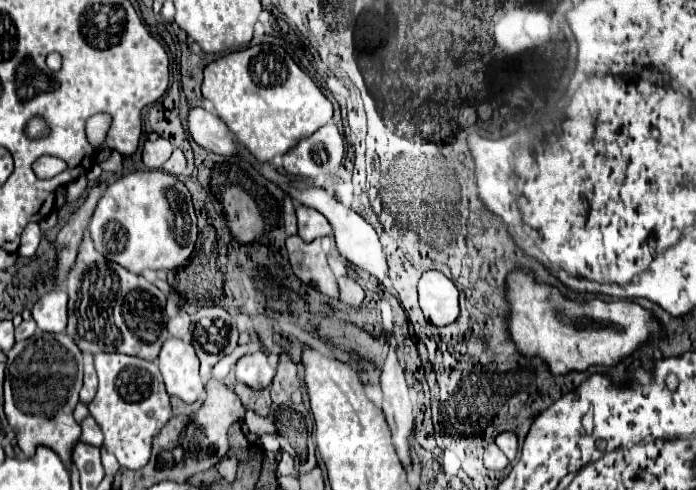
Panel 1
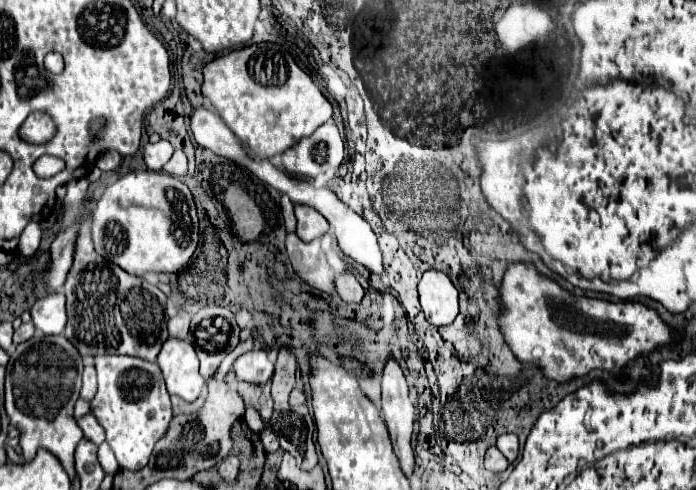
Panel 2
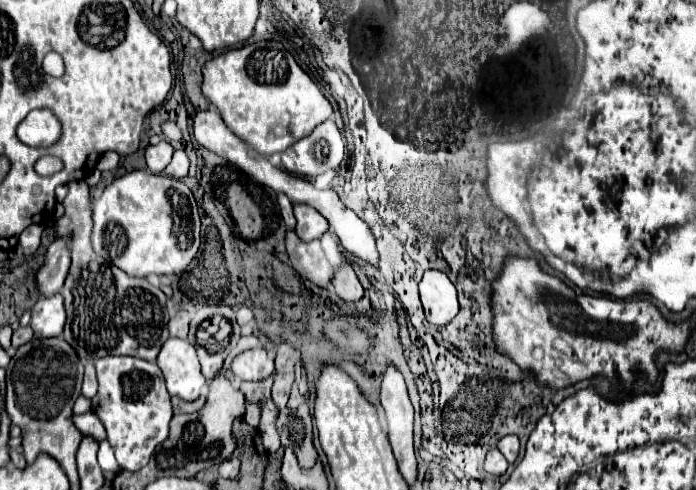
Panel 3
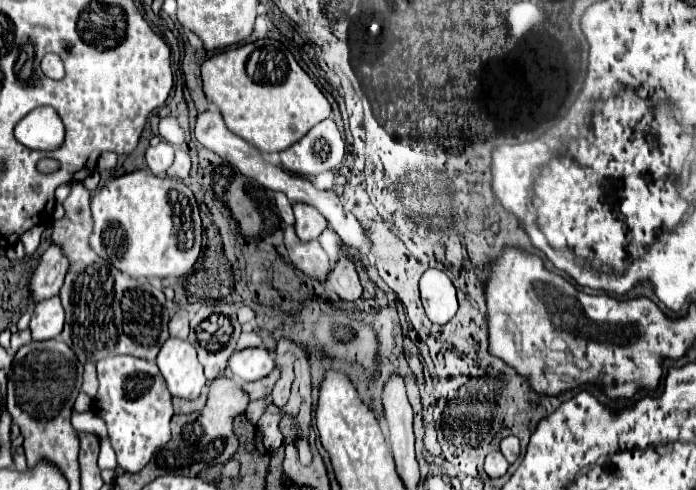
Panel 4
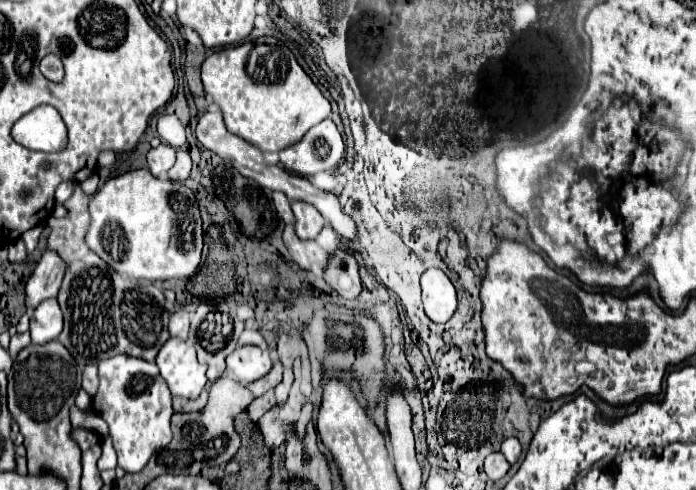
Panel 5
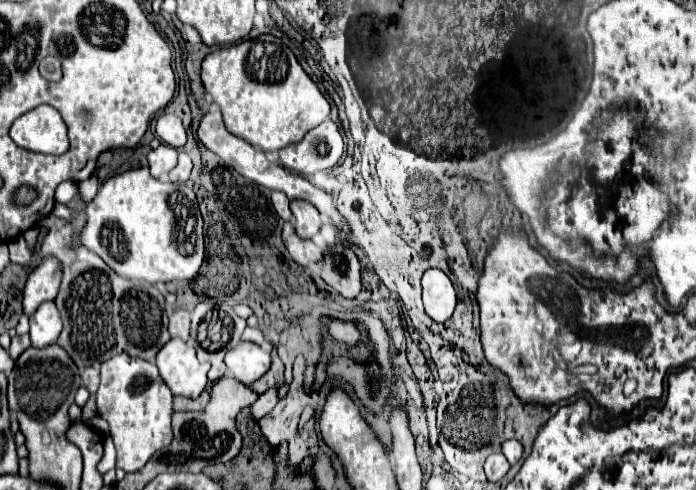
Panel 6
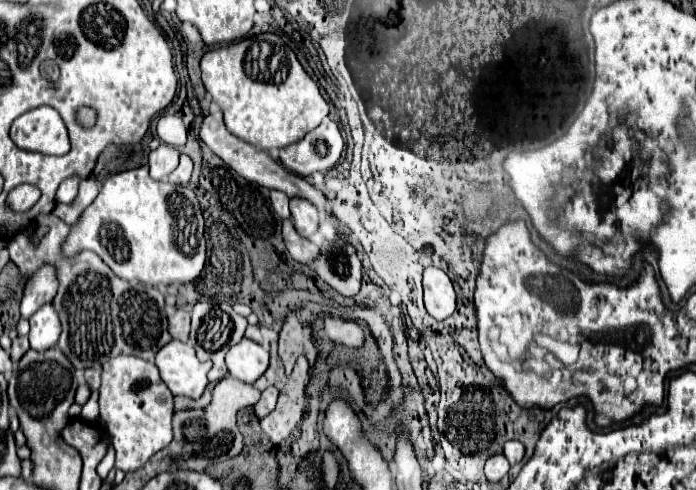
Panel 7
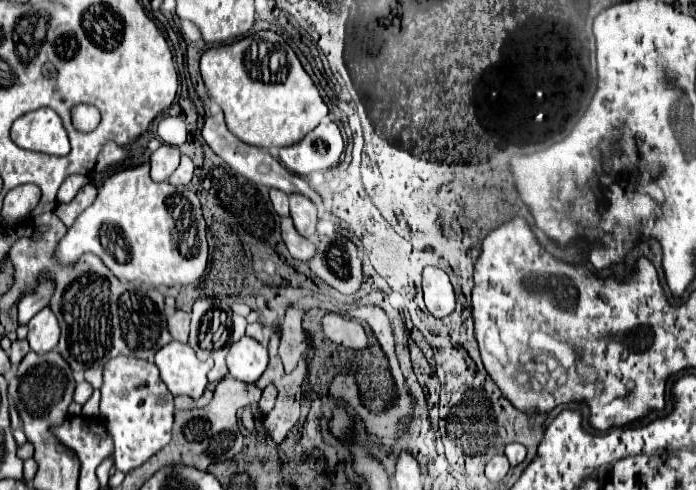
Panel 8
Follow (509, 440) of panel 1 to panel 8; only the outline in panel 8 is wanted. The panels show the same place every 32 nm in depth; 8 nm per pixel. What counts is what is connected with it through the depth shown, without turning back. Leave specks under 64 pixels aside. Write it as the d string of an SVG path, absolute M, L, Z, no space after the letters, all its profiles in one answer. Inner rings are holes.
M508 444L506 448L506 458L510 462L510 466L518 466L520 462L524 462L526 458L526 448L522 444Z

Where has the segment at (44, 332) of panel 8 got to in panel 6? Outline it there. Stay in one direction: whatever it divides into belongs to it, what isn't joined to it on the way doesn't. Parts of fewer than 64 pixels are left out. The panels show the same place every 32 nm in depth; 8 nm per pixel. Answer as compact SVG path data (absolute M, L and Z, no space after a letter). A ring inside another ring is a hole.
M44 302L30 316L30 342L34 348L46 348L56 344L62 332L62 320L56 312L54 302Z

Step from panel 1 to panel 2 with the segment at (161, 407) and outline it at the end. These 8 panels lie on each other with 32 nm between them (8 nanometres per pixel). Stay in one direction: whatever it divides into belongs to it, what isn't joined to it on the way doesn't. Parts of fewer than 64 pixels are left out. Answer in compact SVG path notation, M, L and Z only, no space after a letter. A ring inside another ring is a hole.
M96 356L96 372L98 392L90 402L90 412L104 426L106 442L114 450L120 468L140 470L148 464L154 444L166 434L172 420L170 394L164 388L160 368L134 356Z

